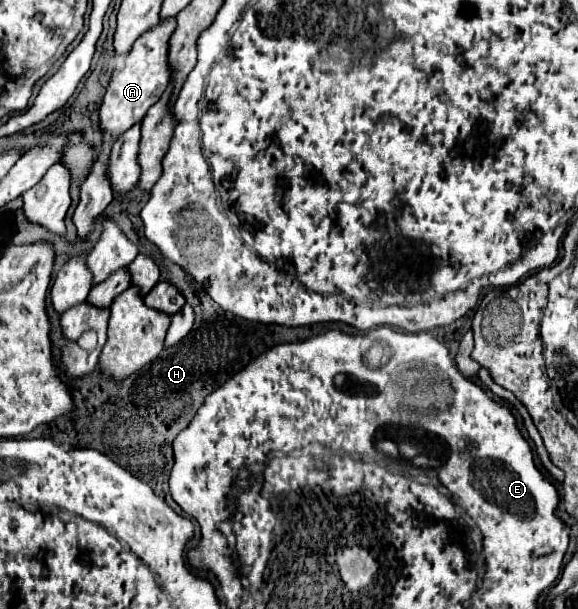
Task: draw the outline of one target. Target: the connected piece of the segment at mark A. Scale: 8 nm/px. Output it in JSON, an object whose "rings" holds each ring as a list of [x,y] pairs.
{"rings":[[[175,20],[165,22],[165,26],[161,26],[161,22],[159,22],[155,26],[155,30],[149,30],[149,34],[143,34],[133,44],[133,50],[127,54],[123,70],[111,78],[107,94],[99,108],[99,128],[111,140],[117,140],[131,126],[139,124],[143,120],[143,116],[147,114],[147,110],[165,92],[165,88],[169,84],[167,52],[169,52],[169,34],[173,32],[173,26],[175,26]]]}

